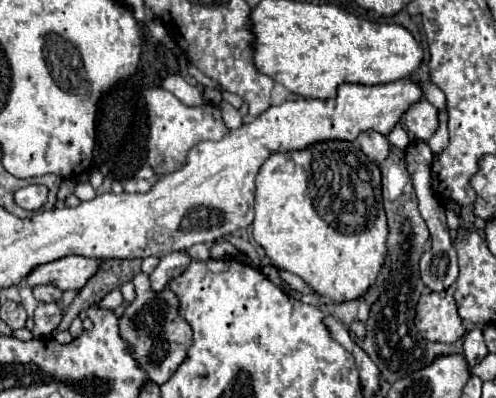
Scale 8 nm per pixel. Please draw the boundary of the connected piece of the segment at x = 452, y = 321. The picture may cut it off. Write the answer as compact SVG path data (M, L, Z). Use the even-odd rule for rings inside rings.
M424 292L416 306L416 328L430 342L454 344L464 336L456 302L448 292Z

